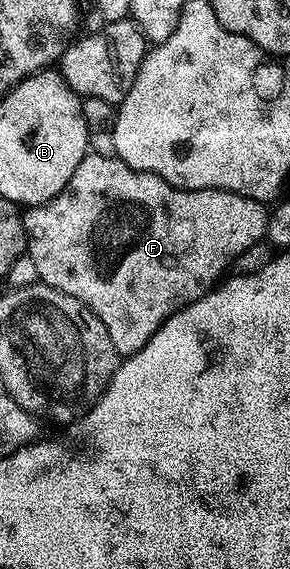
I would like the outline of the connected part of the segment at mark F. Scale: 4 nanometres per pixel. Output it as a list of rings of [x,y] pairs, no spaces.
[[[87,152],[86,157],[80,163],[80,167],[76,167],[76,171],[72,171],[72,179],[68,179],[68,183],[64,187],[64,191],[60,191],[60,195],[48,199],[42,205],[31,205],[22,214],[22,222],[26,228],[26,248],[36,265],[38,281],[50,288],[55,288],[56,291],[64,292],[65,295],[78,299],[80,303],[91,309],[96,318],[104,323],[104,328],[108,331],[109,338],[112,339],[112,344],[118,352],[119,358],[122,359],[131,357],[136,351],[140,351],[140,347],[144,347],[144,343],[148,343],[148,339],[152,339],[152,335],[156,335],[158,328],[172,314],[183,309],[185,305],[192,304],[198,297],[203,297],[204,294],[209,293],[219,278],[227,272],[225,269],[229,265],[230,267],[233,266],[238,257],[247,251],[248,247],[252,247],[253,244],[266,237],[267,220],[267,206],[251,197],[223,189],[178,189],[154,173],[142,173],[139,169],[128,167],[118,160],[117,156],[105,157],[92,152]]]

